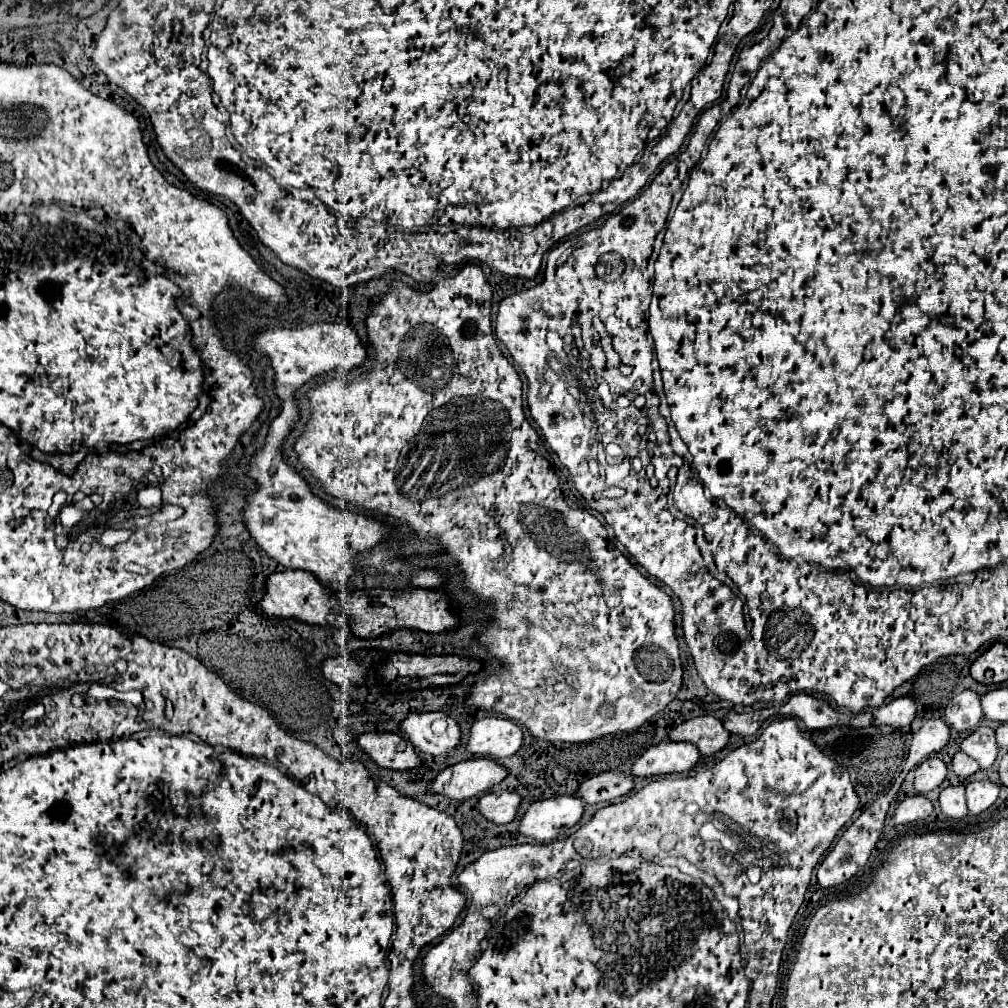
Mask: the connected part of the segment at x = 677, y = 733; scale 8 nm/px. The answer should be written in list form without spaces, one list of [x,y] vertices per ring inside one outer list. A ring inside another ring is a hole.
[[[714,716],[692,718],[670,732],[672,740],[694,742],[702,756],[712,756],[728,744],[728,730],[722,726],[722,720]]]

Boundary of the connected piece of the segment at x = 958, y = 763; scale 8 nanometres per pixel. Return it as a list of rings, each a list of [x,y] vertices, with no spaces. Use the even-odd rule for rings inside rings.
[[[960,750],[960,752],[956,752],[956,756],[952,758],[952,770],[954,770],[958,776],[968,778],[968,776],[972,776],[974,772],[978,772],[980,766],[978,766],[976,760],[972,760],[968,754],[962,754],[962,750]]]

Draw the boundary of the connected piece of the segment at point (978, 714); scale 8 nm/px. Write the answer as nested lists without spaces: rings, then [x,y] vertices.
[[[964,690],[952,698],[952,702],[944,710],[946,722],[958,732],[974,730],[984,718],[980,696],[974,690]]]

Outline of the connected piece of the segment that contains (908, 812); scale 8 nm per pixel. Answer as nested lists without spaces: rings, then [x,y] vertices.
[[[910,796],[906,800],[902,800],[896,808],[894,814],[894,822],[896,824],[906,824],[906,822],[914,822],[914,820],[924,820],[932,814],[934,806],[926,796]]]

